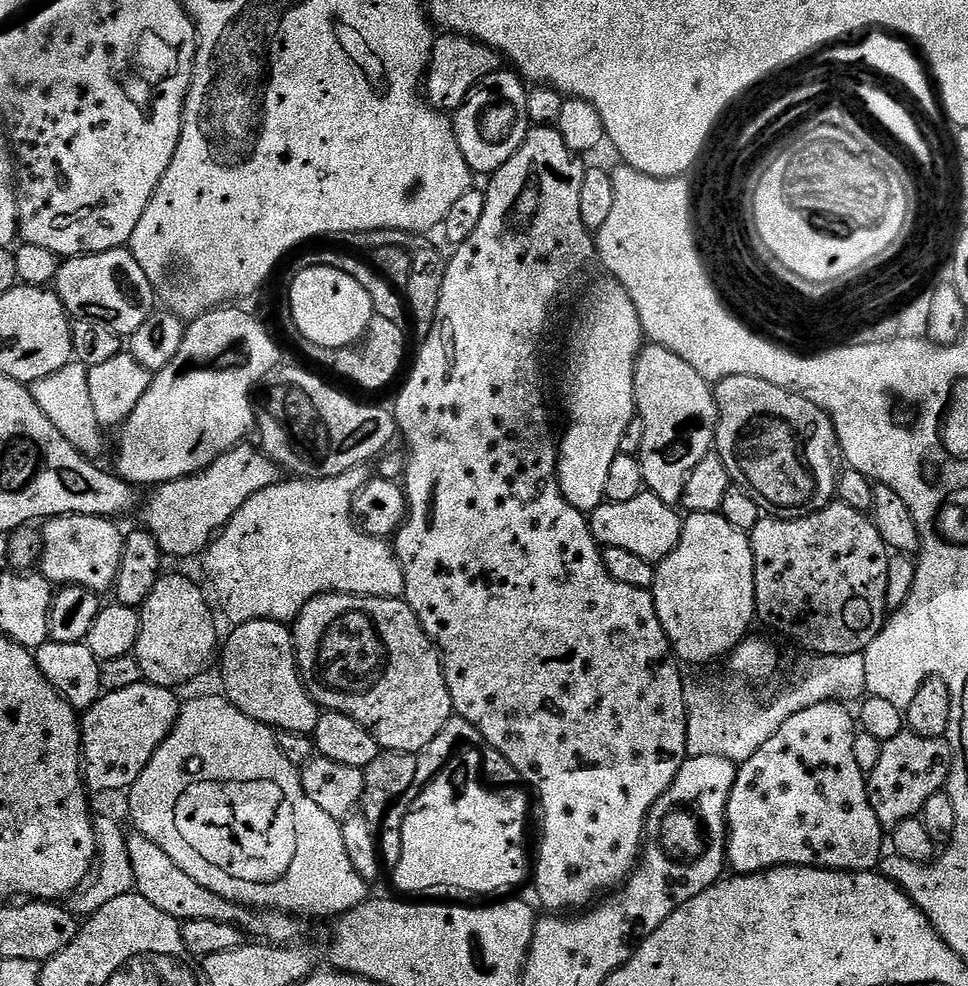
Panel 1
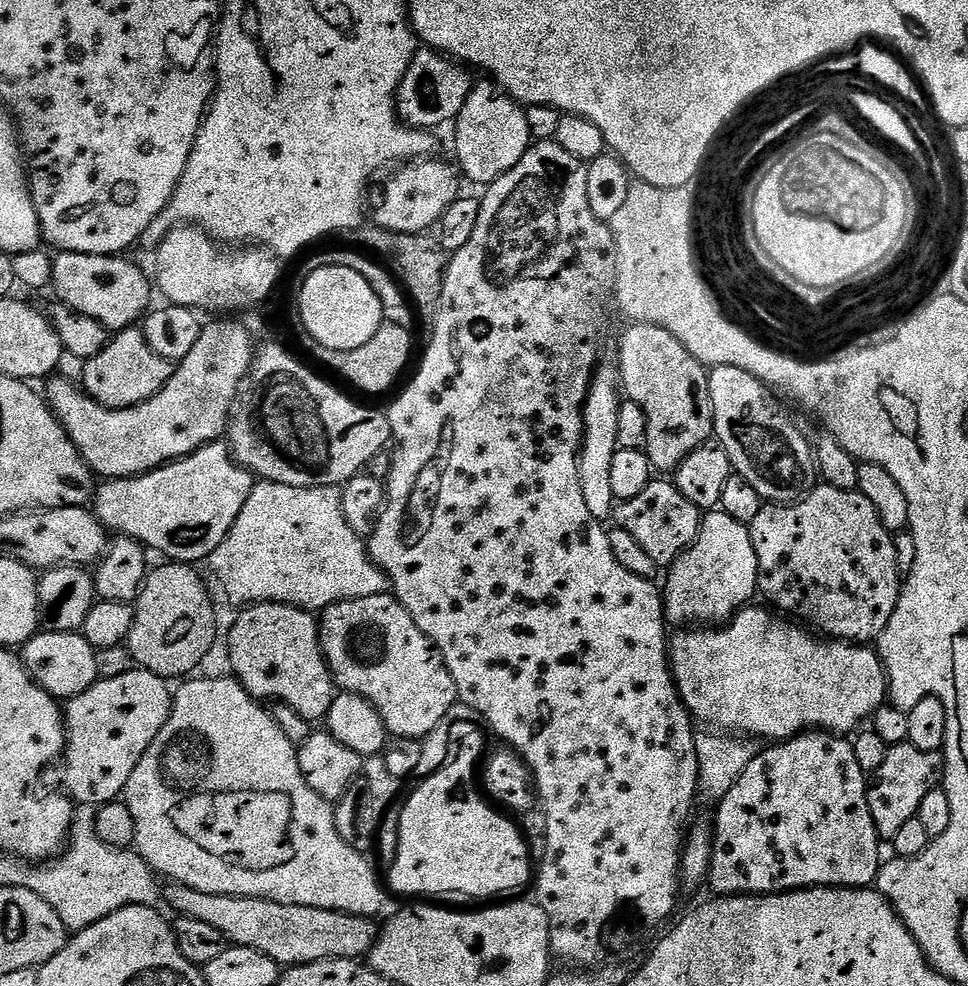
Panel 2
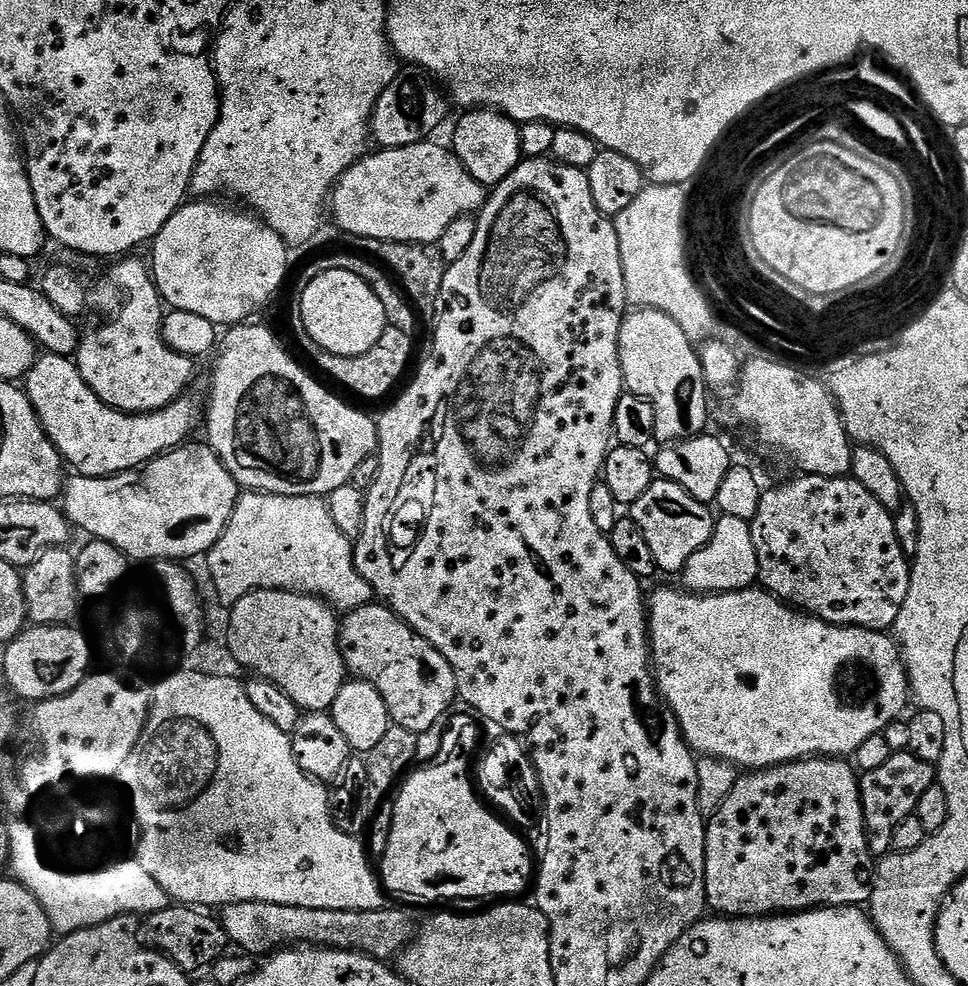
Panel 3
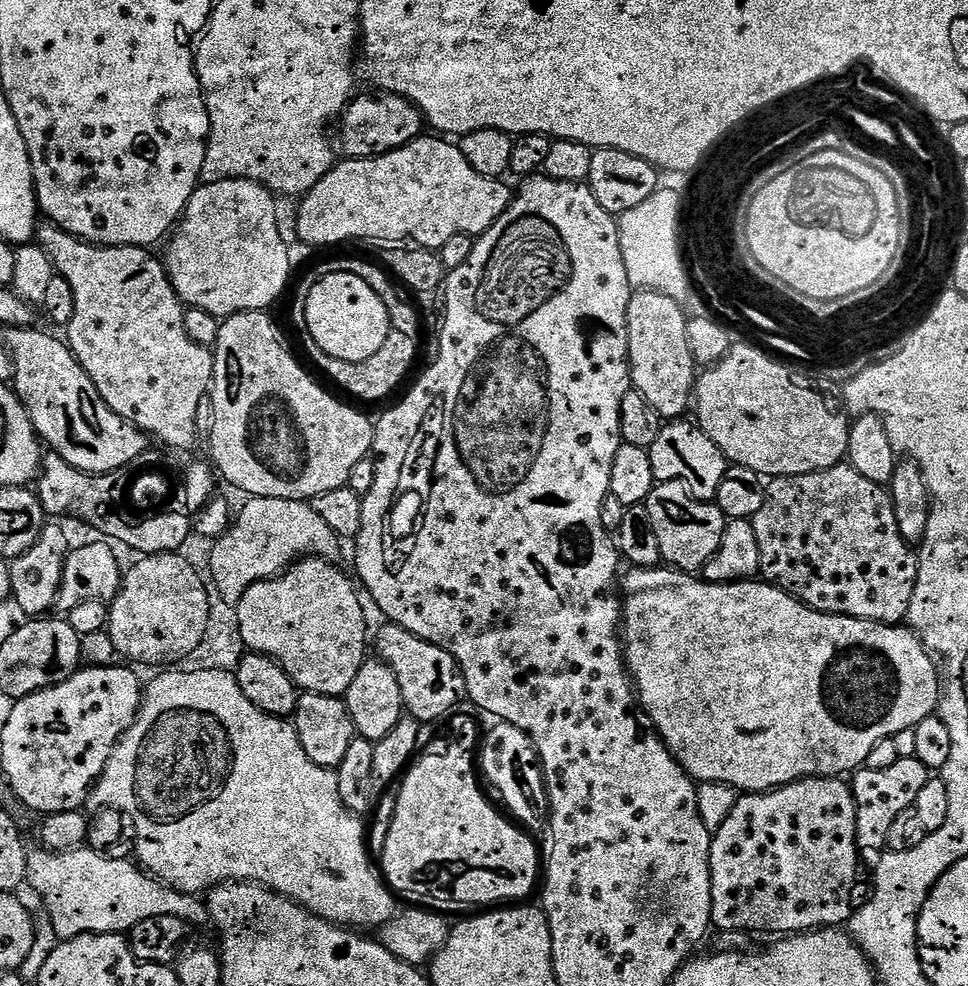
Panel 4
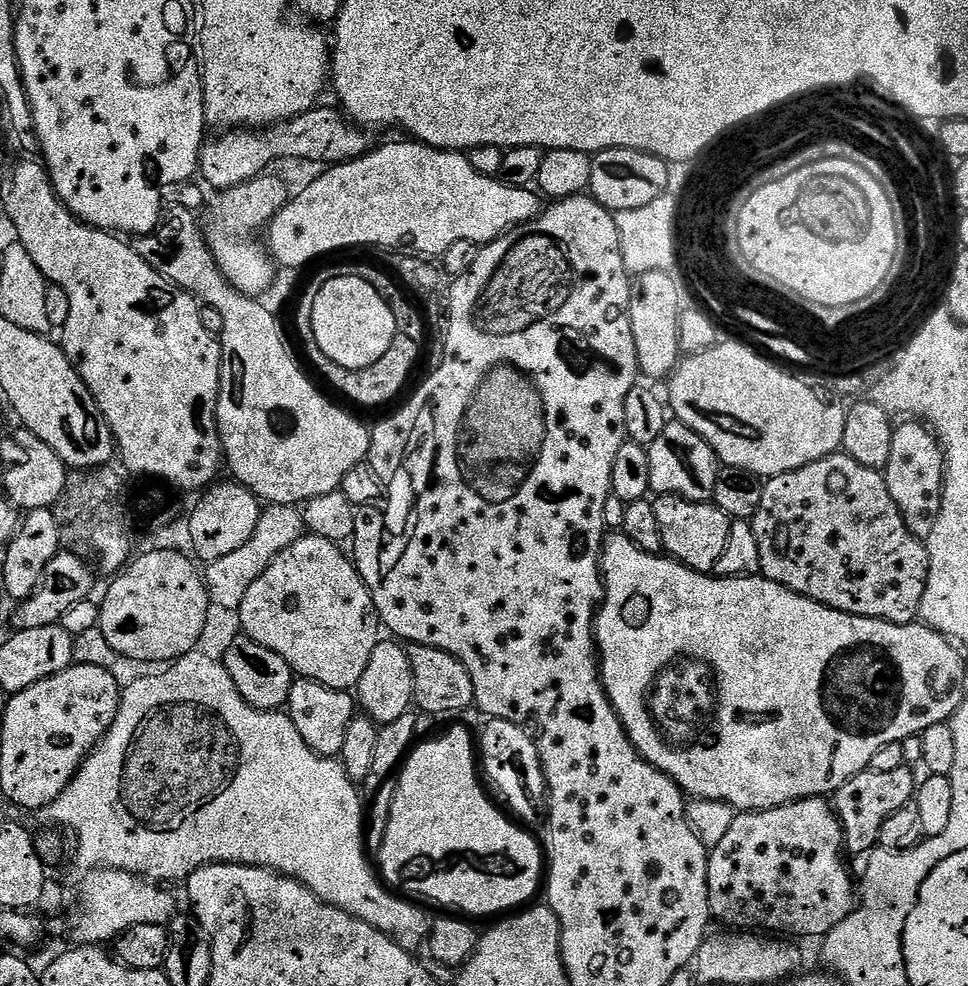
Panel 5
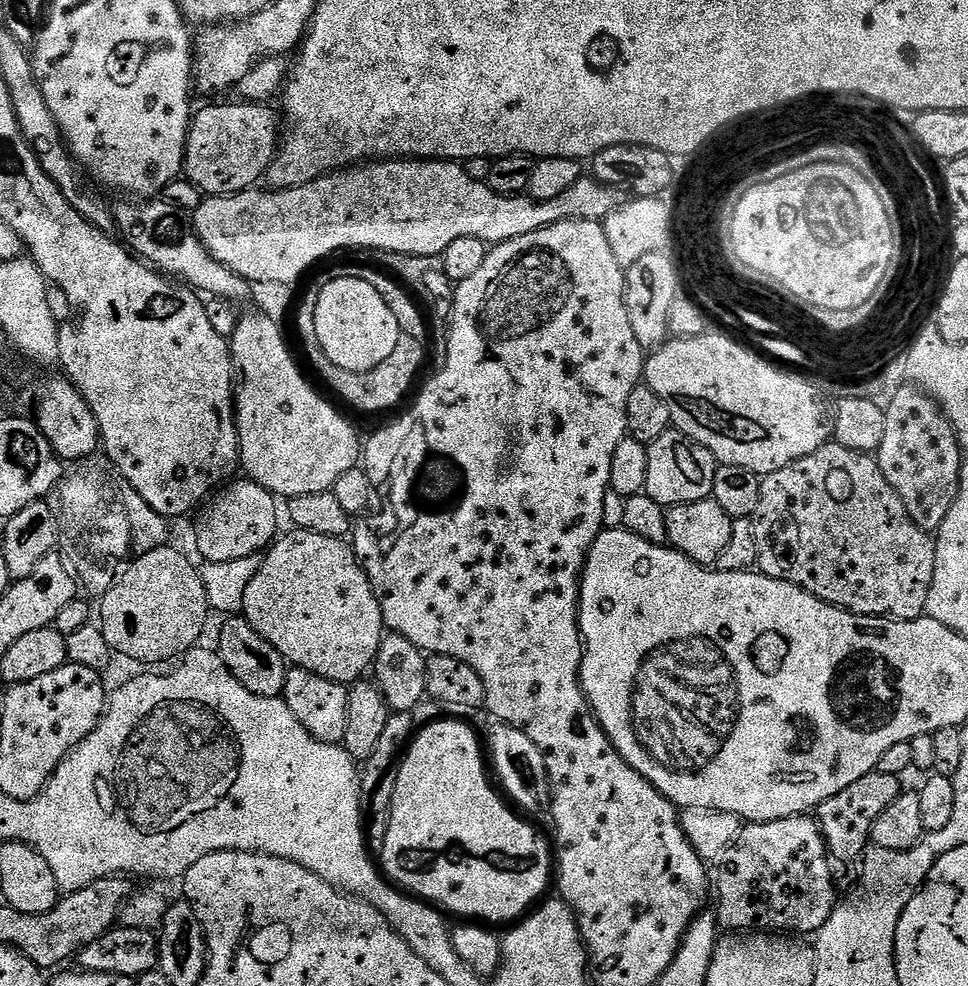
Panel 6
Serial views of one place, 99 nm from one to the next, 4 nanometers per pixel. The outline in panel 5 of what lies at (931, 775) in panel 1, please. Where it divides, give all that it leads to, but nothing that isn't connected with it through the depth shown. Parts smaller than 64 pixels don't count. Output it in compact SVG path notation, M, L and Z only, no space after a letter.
M871 766L864 772L854 774L834 793L836 817L844 831L844 847L850 853L867 857L868 853L880 843L882 822L890 818L890 814L898 814L902 806L913 803L918 787L918 776L911 767L898 770L879 771Z

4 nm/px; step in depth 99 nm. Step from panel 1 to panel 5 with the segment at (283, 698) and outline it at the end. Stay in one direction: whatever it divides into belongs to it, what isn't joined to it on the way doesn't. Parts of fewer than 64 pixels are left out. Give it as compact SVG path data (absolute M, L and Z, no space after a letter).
M311 534L300 536L298 542L286 546L286 550L266 566L258 582L246 590L239 613L243 635L278 654L297 677L347 692L355 689L362 678L366 662L370 662L370 654L374 654L374 646L381 639L382 625L366 582L360 576L353 557L344 550L326 538Z

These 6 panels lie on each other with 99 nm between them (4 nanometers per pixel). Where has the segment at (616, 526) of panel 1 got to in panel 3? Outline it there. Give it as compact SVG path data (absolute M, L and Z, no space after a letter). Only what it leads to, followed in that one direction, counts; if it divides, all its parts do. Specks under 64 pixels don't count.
M663 478L653 479L650 490L630 506L630 518L642 530L646 543L654 553L657 569L663 572L683 573L686 562L710 542L716 528L717 517L712 516L713 509L698 502L682 486Z

